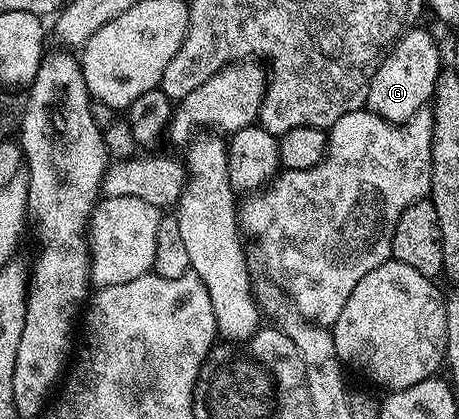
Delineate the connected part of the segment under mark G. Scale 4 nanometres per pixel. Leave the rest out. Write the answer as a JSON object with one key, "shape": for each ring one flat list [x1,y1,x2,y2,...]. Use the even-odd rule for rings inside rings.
{"shape":[[413,27,404,30,387,56,379,60,379,68,373,73,369,85,367,107,391,123,404,123,413,117,413,113,424,110,432,102,441,70,439,47,434,37,419,27]]}

